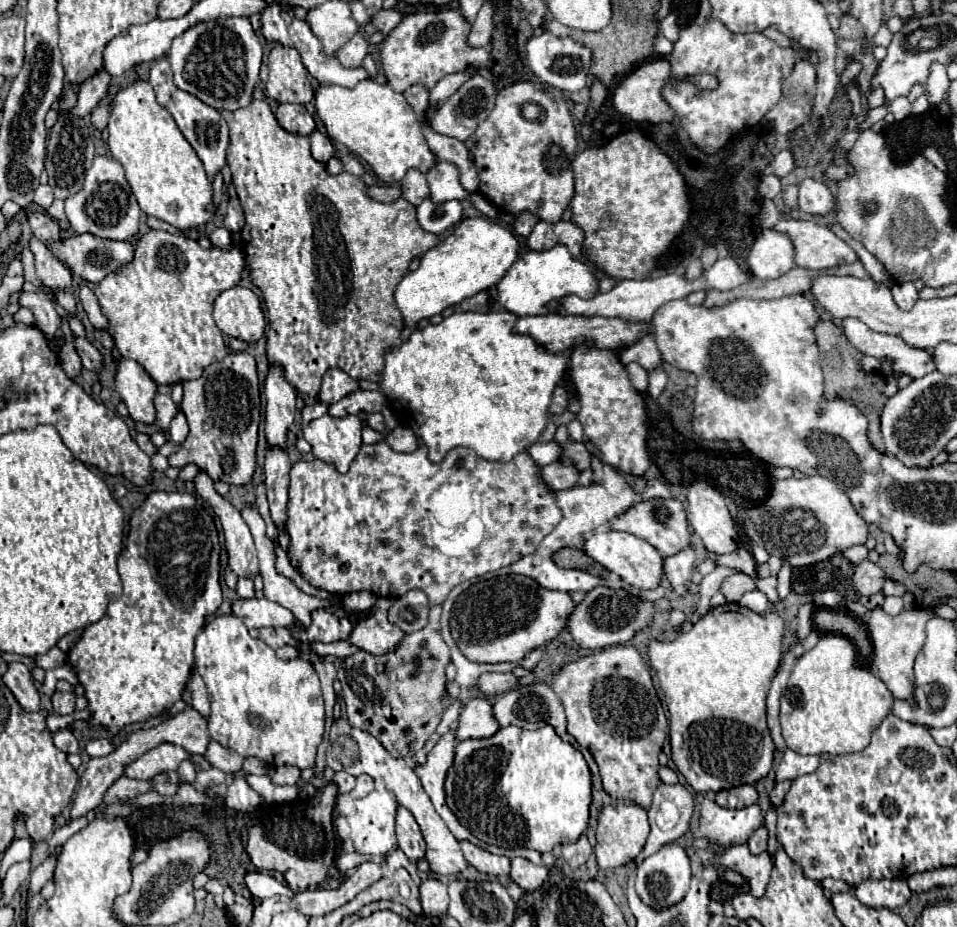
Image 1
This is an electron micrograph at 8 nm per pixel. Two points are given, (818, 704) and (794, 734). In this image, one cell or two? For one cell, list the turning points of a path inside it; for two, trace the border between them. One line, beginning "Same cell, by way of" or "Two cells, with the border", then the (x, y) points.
Same cell, by way of (805, 741)

